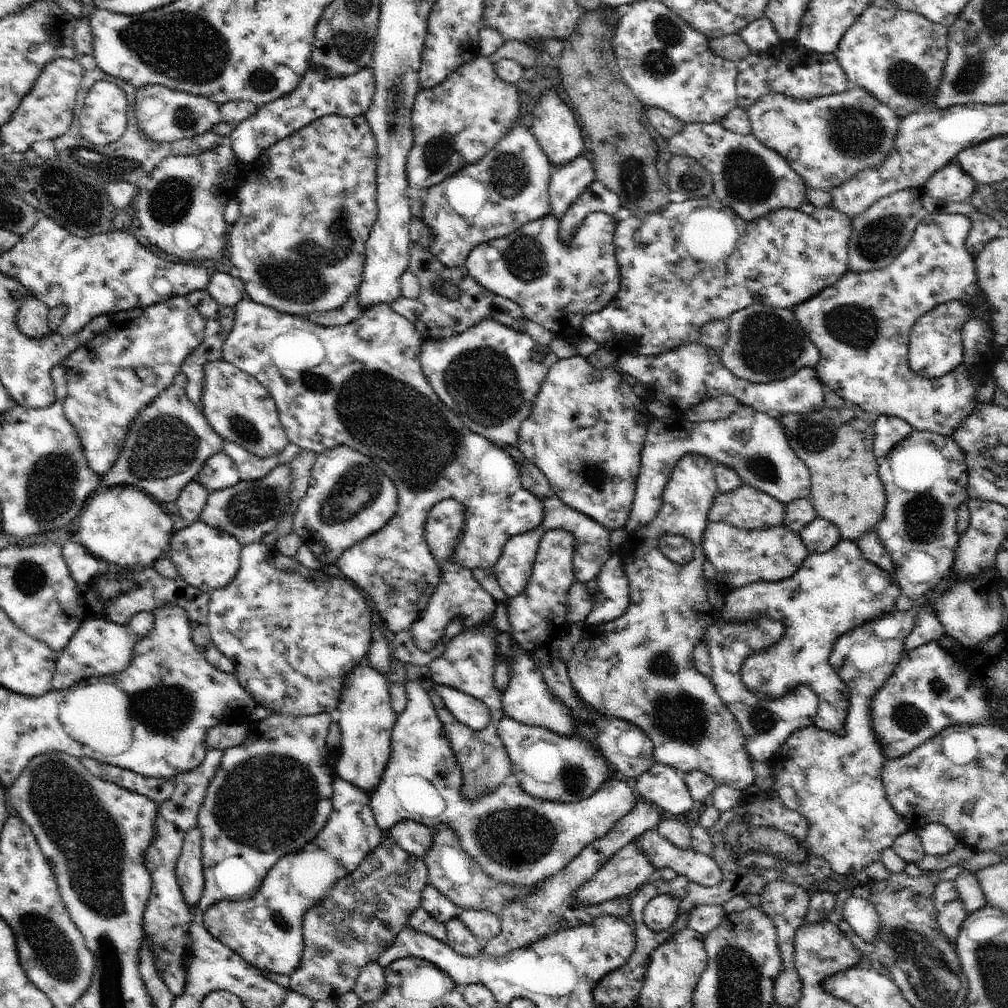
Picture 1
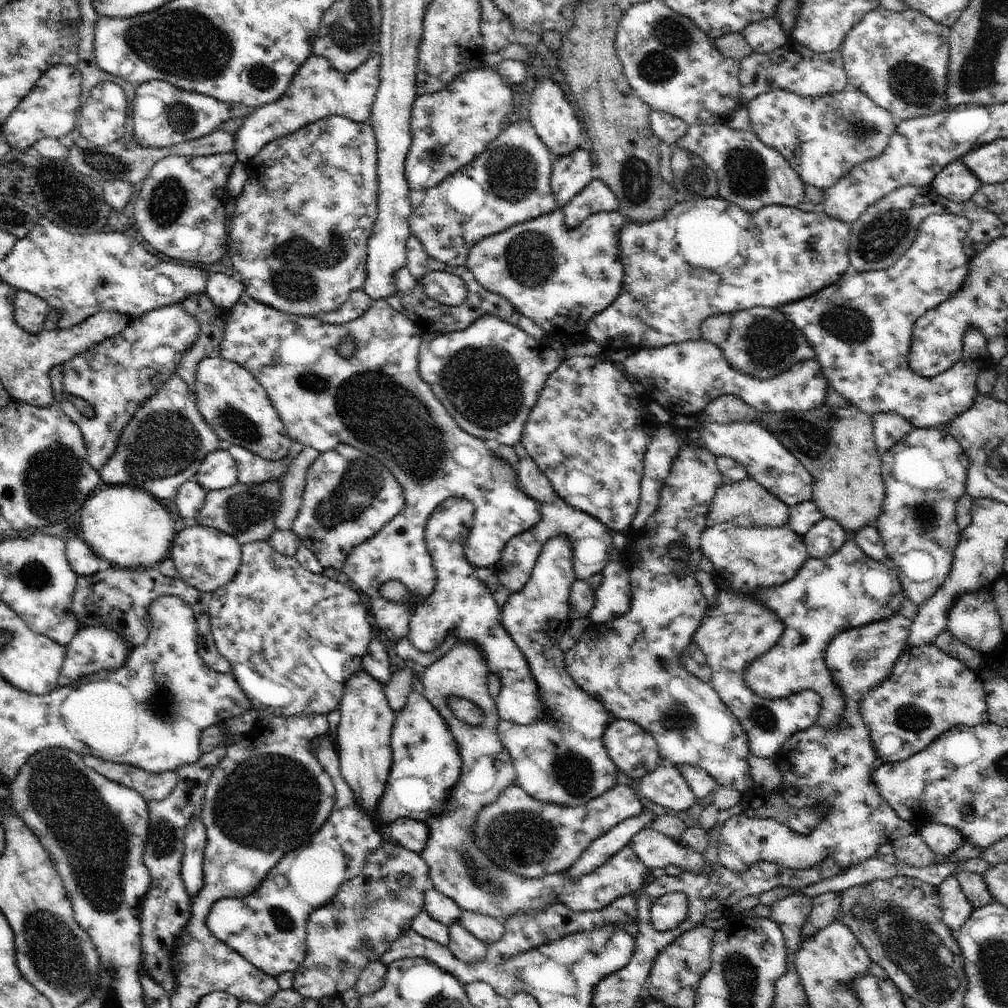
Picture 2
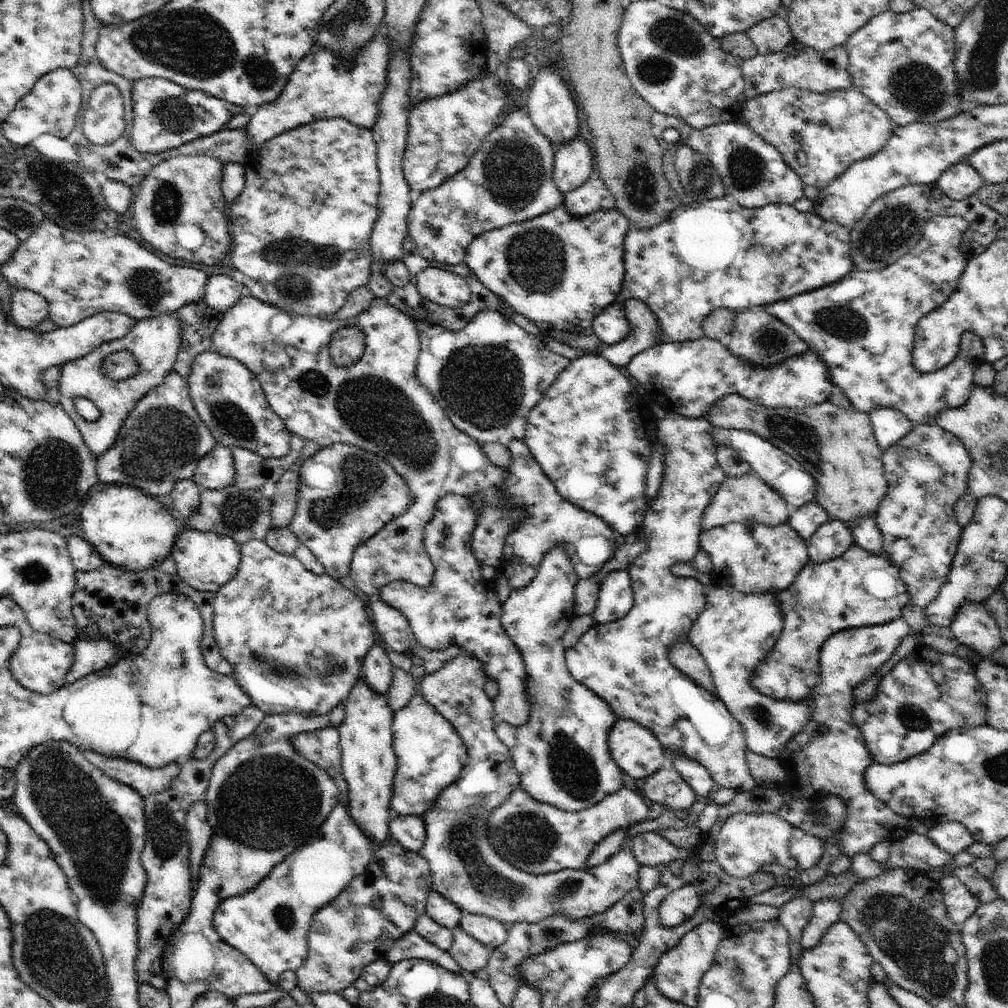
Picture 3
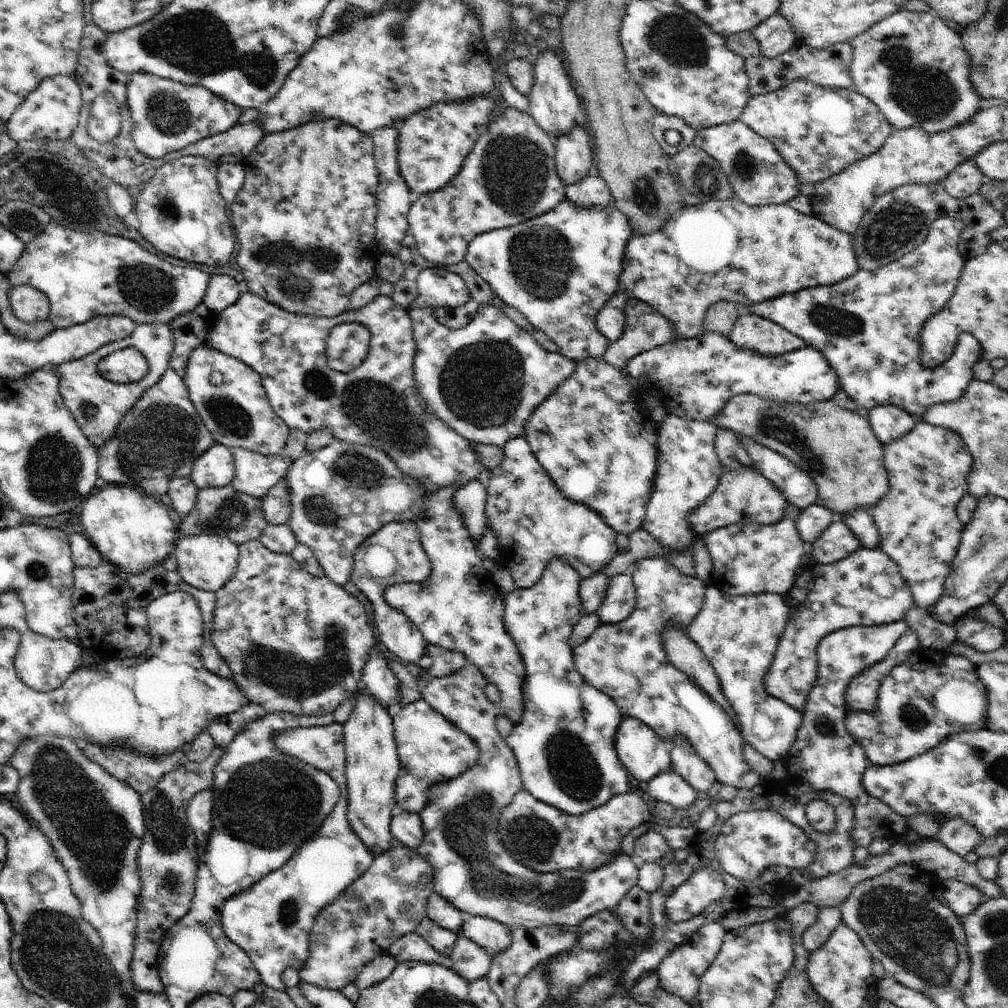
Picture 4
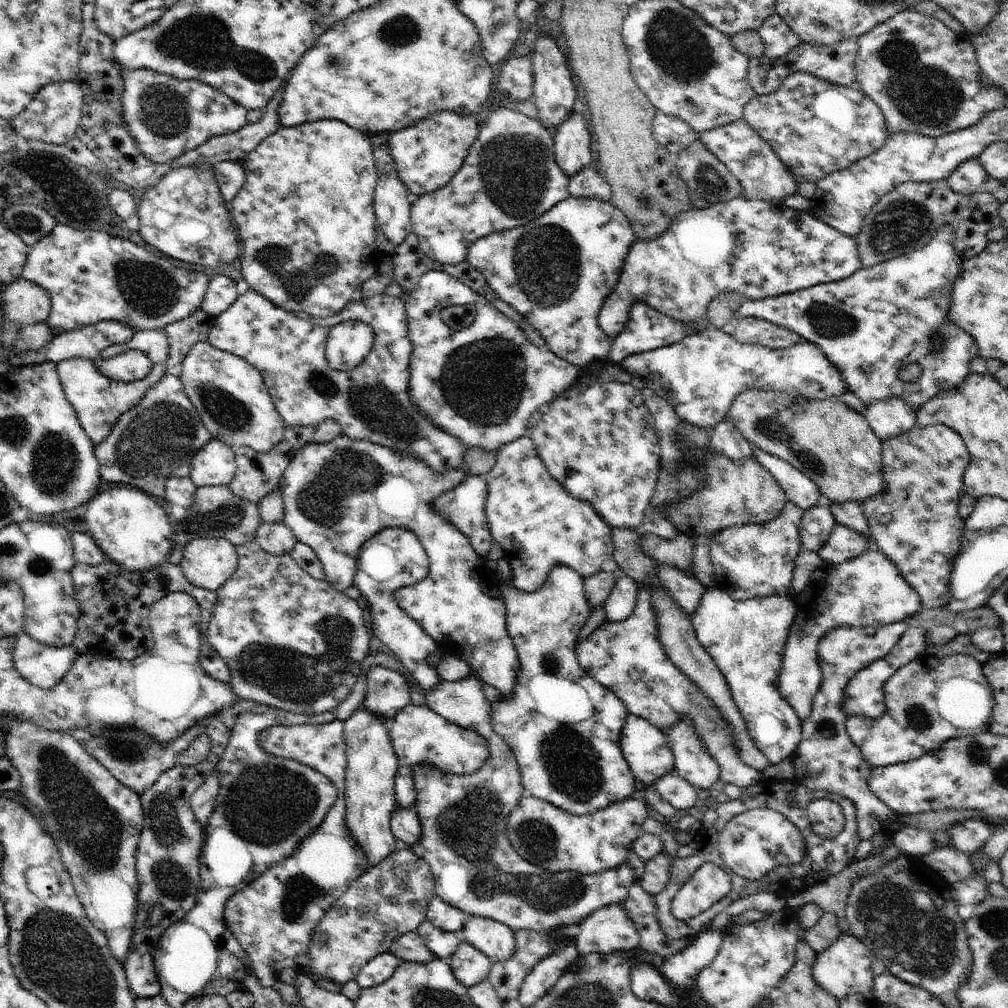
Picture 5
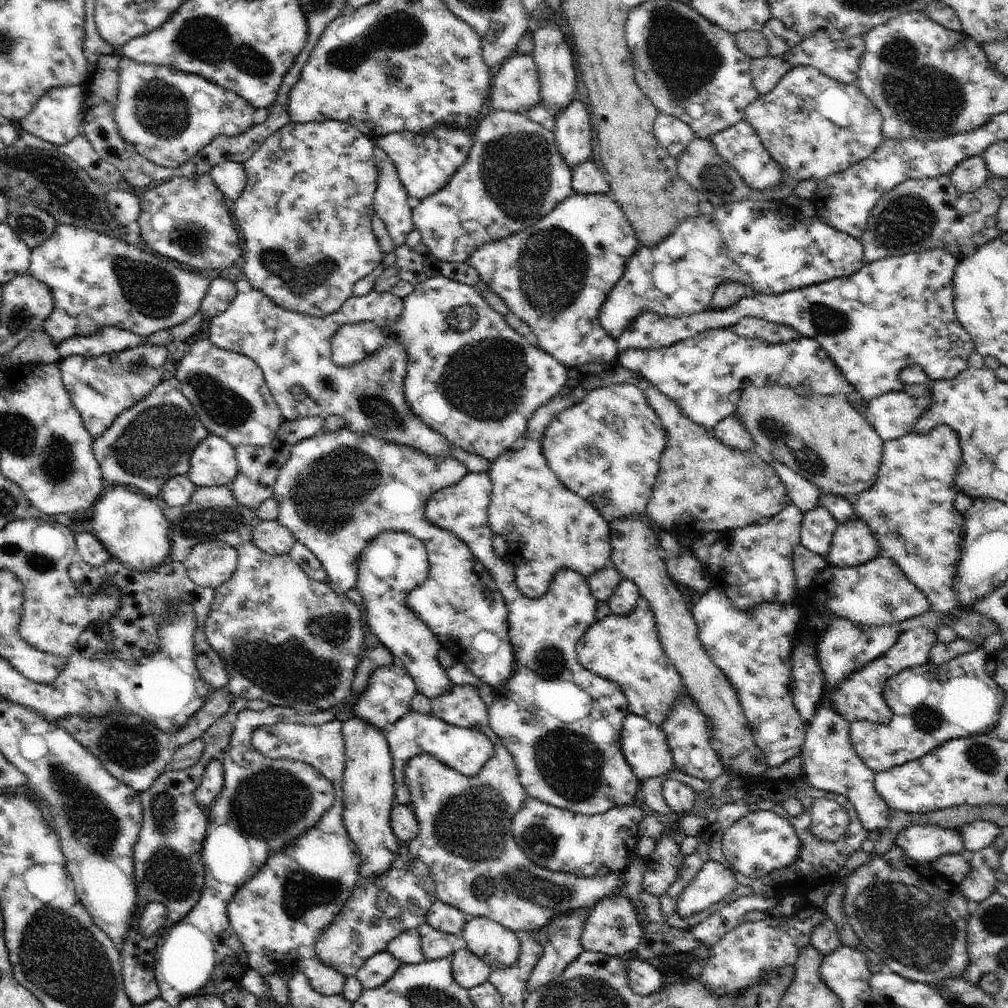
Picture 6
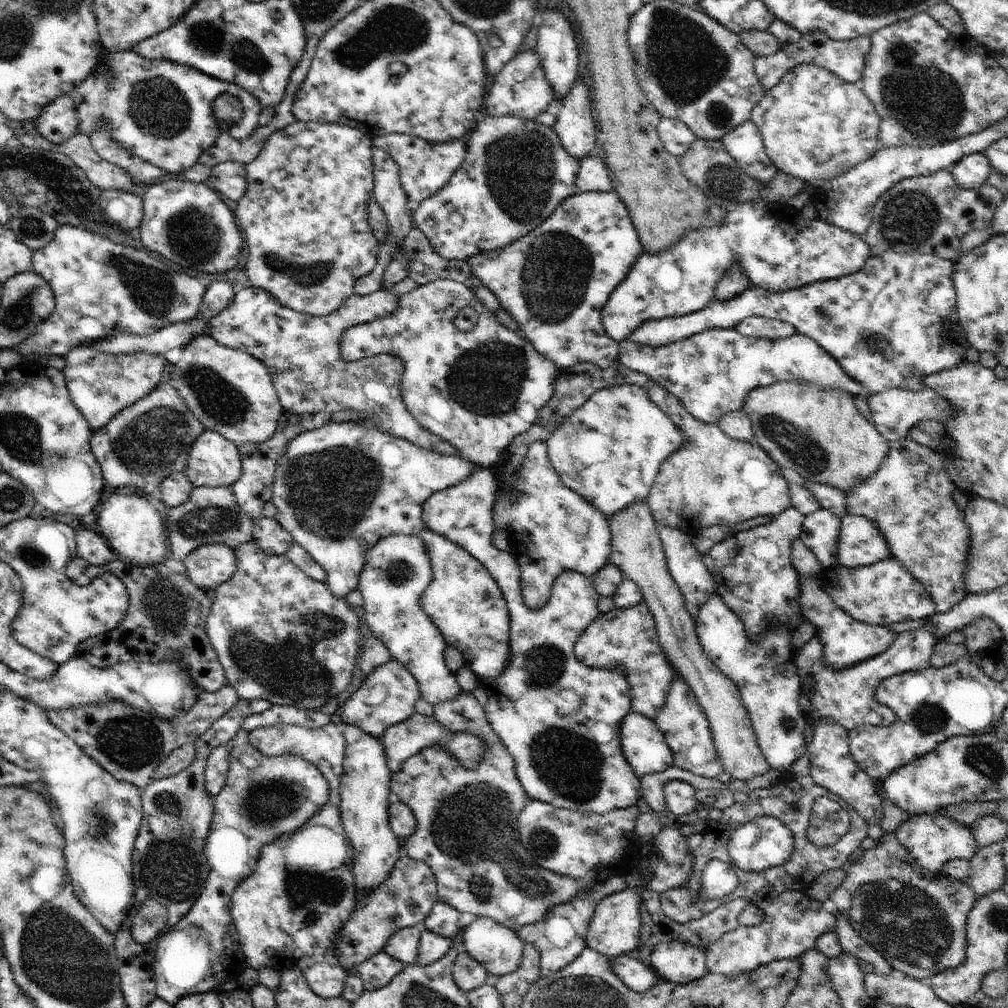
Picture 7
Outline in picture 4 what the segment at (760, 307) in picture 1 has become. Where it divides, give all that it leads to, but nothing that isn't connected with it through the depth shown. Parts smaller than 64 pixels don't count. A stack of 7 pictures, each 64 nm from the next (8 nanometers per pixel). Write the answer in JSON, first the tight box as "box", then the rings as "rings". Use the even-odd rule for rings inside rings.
{"box":[728,314,807,356],"rings":[[[740,314],[728,337],[736,348],[754,350],[758,354],[780,356],[807,346],[802,338],[780,324],[755,314]]]}

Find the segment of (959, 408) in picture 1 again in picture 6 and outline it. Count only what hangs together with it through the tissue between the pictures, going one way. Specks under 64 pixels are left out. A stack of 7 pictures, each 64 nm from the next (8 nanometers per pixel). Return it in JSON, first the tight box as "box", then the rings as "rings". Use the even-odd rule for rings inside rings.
{"box":[616,248,975,403],"rings":[[[936,248],[882,258],[849,277],[784,294],[752,293],[727,310],[704,310],[680,318],[642,312],[616,339],[618,355],[626,348],[659,349],[705,330],[732,329],[743,317],[760,318],[790,326],[801,336],[817,340],[866,403],[888,392],[927,397],[934,380],[952,380],[966,370],[968,356],[975,351],[972,338],[954,312],[953,280],[958,262],[946,250]],[[913,364],[924,370],[926,382],[909,385],[900,379],[900,372]]]}

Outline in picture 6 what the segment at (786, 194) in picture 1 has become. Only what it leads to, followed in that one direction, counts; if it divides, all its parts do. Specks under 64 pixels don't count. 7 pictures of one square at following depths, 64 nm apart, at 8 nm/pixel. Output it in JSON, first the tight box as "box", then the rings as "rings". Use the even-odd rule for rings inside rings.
{"box":[709,120,784,192],"rings":[[[744,120],[738,122],[718,134],[714,134],[712,138],[709,138],[710,142],[714,144],[716,152],[726,160],[730,162],[730,166],[742,176],[742,180],[752,188],[754,191],[762,192],[762,190],[772,190],[772,188],[778,188],[782,182],[784,182],[784,172],[772,156],[770,152],[764,148],[761,138],[758,136],[756,129],[750,124],[750,122]]]}

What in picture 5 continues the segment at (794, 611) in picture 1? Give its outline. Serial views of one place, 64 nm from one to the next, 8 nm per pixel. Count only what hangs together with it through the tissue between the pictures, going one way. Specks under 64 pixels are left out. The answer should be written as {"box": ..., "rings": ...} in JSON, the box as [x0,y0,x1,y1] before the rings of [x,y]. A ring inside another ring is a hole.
{"box":[778,548,923,720],"rings":[[[871,548],[866,554],[838,566],[824,564],[816,568],[808,586],[793,599],[798,612],[784,646],[782,668],[778,674],[778,692],[802,720],[810,716],[812,700],[820,690],[823,674],[817,648],[824,634],[839,626],[888,626],[914,616],[923,608],[918,592],[878,548]]]}

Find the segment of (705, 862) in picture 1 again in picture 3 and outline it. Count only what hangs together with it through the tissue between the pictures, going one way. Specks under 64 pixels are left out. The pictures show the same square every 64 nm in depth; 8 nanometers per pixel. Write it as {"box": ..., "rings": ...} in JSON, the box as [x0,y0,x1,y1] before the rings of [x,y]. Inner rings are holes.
{"box":[630,831,691,866],"rings":[[[656,831],[643,832],[634,836],[630,849],[641,866],[668,864],[678,858],[686,861],[691,856],[689,849],[676,848],[672,842]]]}

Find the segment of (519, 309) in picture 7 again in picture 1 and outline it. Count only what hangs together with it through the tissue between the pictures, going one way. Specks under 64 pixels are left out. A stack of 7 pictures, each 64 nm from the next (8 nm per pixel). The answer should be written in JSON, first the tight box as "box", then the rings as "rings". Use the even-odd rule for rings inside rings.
{"box":[464,212,621,340],"rings":[[[593,212],[586,216],[582,226],[570,240],[570,244],[562,244],[558,234],[560,220],[554,218],[552,214],[546,214],[514,230],[508,236],[497,238],[496,242],[478,244],[470,251],[464,267],[480,286],[516,302],[527,319],[546,328],[554,337],[579,340],[585,337],[582,320],[588,314],[604,310],[620,290],[620,268],[616,262],[616,246],[614,246],[614,232],[616,224],[620,221],[621,215]]]}

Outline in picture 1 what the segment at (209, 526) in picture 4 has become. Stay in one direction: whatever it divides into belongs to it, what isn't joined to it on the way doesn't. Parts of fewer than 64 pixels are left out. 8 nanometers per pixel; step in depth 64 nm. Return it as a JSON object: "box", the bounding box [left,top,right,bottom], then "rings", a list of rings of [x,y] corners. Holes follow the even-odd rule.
{"box":[199,463,290,546],"rings":[[[290,463],[276,466],[266,478],[255,481],[238,481],[230,488],[213,491],[200,514],[199,521],[224,530],[235,536],[242,546],[262,542],[266,535],[276,530],[286,506],[290,504]]]}

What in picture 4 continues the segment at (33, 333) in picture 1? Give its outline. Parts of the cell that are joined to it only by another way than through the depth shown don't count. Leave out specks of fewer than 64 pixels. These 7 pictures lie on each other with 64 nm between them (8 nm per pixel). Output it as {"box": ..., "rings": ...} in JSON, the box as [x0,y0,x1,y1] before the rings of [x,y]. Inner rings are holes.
{"box":[10,284,49,325],"rings":[[[20,284],[10,290],[10,308],[19,321],[27,325],[48,319],[49,298],[40,290]]]}

